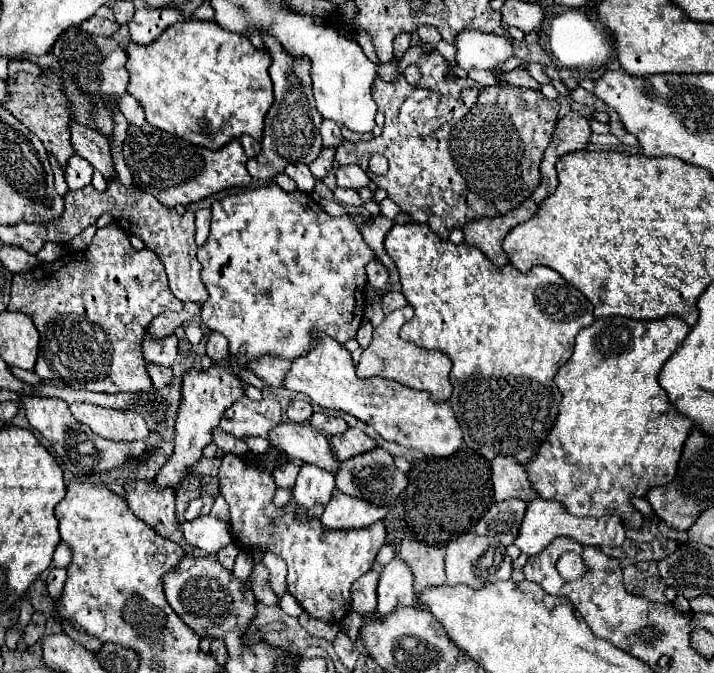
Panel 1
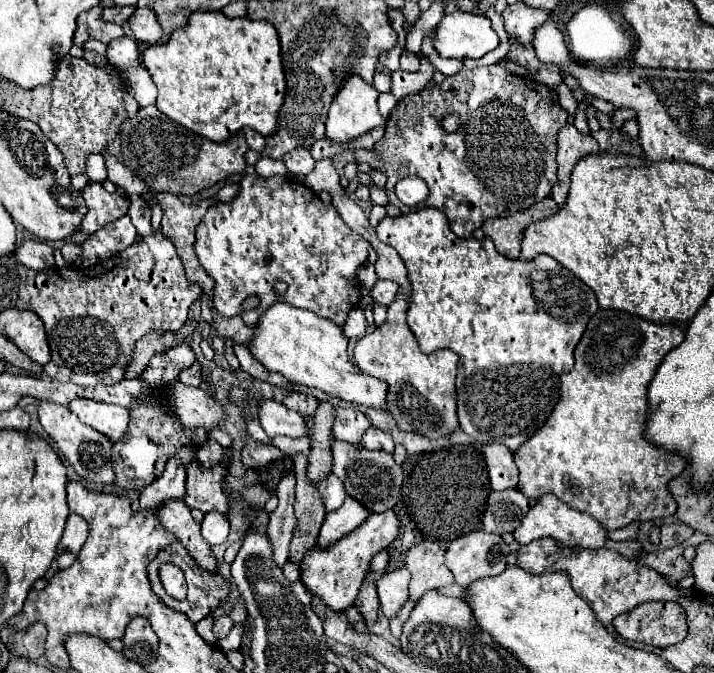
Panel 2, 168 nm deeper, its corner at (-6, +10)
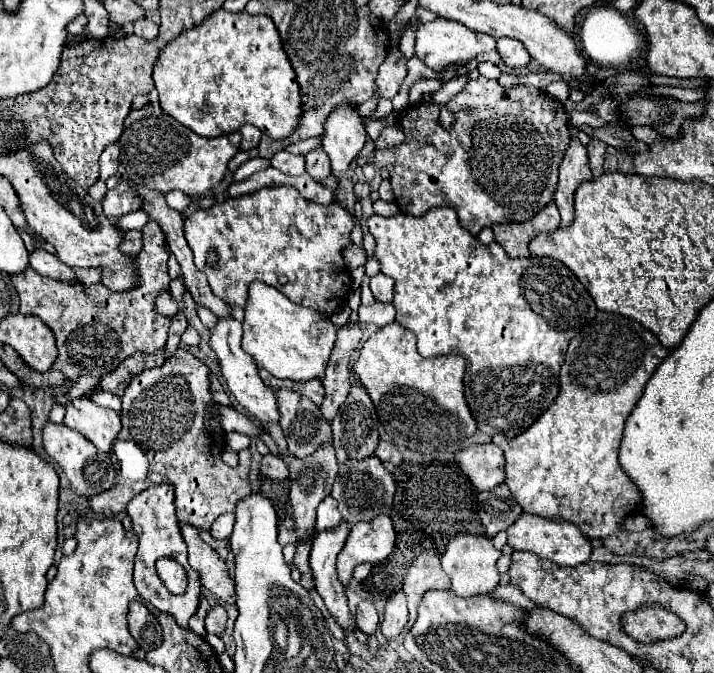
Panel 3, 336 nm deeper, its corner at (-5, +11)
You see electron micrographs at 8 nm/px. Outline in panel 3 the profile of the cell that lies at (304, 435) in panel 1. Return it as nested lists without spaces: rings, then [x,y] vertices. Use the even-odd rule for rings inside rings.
[[[218,317],[216,325],[210,329],[210,347],[218,357],[218,365],[220,365],[220,373],[226,379],[226,385],[230,389],[230,393],[236,397],[236,401],[250,413],[254,415],[260,423],[268,423],[268,421],[278,421],[280,413],[276,407],[276,397],[274,391],[268,389],[260,375],[258,375],[258,367],[254,365],[254,359],[242,351],[240,347],[240,337],[242,337],[242,323],[236,321],[234,317]]]

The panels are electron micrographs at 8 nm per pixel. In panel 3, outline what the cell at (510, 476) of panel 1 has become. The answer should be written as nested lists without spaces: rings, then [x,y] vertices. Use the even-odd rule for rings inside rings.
[[[470,445],[458,451],[456,465],[464,471],[476,491],[490,491],[504,481],[504,453],[498,445]]]

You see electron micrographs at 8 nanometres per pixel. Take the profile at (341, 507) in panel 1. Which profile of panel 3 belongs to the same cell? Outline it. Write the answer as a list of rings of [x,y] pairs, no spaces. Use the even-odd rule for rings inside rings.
[[[342,523],[338,529],[332,529],[332,531],[322,531],[322,533],[316,533],[316,537],[312,539],[312,549],[310,549],[310,569],[312,569],[312,575],[314,575],[314,585],[316,585],[316,591],[320,593],[320,597],[324,599],[324,605],[326,609],[330,611],[330,615],[336,619],[336,623],[346,631],[346,633],[354,633],[356,631],[356,621],[350,613],[350,607],[348,607],[348,599],[346,599],[346,589],[344,585],[338,581],[338,573],[336,573],[336,557],[338,553],[342,551],[342,545],[348,537],[348,531],[350,531],[350,523]]]

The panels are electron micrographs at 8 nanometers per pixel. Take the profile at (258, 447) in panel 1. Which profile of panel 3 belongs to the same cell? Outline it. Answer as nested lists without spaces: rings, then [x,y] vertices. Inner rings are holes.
[[[380,441],[378,449],[376,449],[376,457],[378,457],[380,461],[390,461],[390,463],[394,463],[396,467],[402,463],[402,457],[400,457],[400,453],[396,451],[396,447],[390,445],[390,443],[386,443],[386,441]]]

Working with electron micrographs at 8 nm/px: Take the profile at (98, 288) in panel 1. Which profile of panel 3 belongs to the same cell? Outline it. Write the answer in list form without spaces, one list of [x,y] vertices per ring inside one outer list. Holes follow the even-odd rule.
[[[148,221],[148,225],[142,229],[142,238],[142,251],[136,257],[140,285],[124,293],[112,293],[102,283],[82,285],[54,281],[38,275],[30,267],[12,277],[20,297],[20,313],[40,317],[54,331],[58,345],[54,369],[62,371],[70,381],[76,381],[82,375],[102,377],[114,371],[120,361],[136,351],[148,355],[164,349],[172,319],[158,315],[154,301],[158,293],[170,285],[168,253],[164,245],[164,233],[154,221]]]

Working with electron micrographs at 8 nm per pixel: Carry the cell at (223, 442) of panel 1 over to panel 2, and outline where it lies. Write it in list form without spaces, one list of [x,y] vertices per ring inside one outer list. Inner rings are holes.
[[[243,432],[243,448],[241,448],[241,460],[247,468],[261,468],[273,460],[283,458],[283,454],[273,446],[255,442],[247,432]]]

